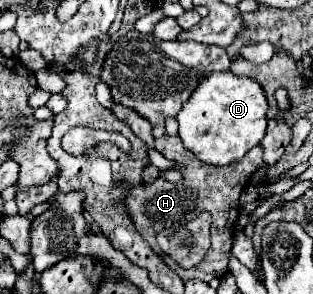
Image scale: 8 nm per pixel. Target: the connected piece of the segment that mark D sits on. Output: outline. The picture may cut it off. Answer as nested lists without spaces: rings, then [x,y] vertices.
[[[231,71],[211,73],[199,81],[193,95],[177,113],[179,137],[185,149],[189,149],[199,161],[209,165],[229,165],[259,145],[265,135],[267,107],[267,97],[257,81],[237,77]]]

